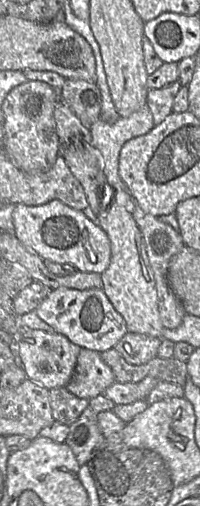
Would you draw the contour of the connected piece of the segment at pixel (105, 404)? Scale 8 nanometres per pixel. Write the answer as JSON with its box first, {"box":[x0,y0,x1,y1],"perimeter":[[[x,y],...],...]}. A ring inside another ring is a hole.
{"box":[65,394,115,466],"perimeter":[[[103,394],[90,399],[82,414],[69,425],[65,443],[71,448],[80,466],[86,465],[92,451],[104,440],[99,429],[98,414],[110,411],[115,403]]]}

